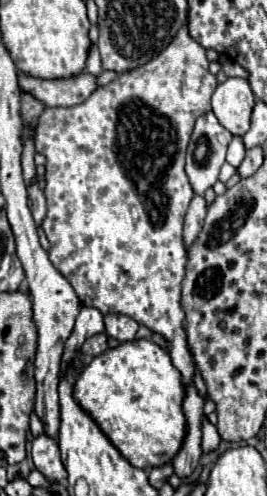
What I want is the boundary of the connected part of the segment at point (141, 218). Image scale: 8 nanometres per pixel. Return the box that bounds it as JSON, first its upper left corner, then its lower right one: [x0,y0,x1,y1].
[36,23,218,477]

